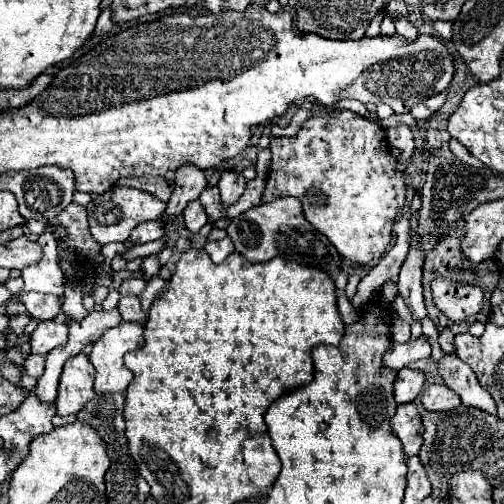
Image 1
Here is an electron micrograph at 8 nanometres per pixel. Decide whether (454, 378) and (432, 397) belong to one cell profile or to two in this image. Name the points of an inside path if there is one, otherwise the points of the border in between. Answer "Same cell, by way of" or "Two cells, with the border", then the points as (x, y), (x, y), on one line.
Two cells, with the border (444, 384), (447, 387), (449, 387), (449, 389), (452, 389), (455, 393), (459, 394), (462, 404)

